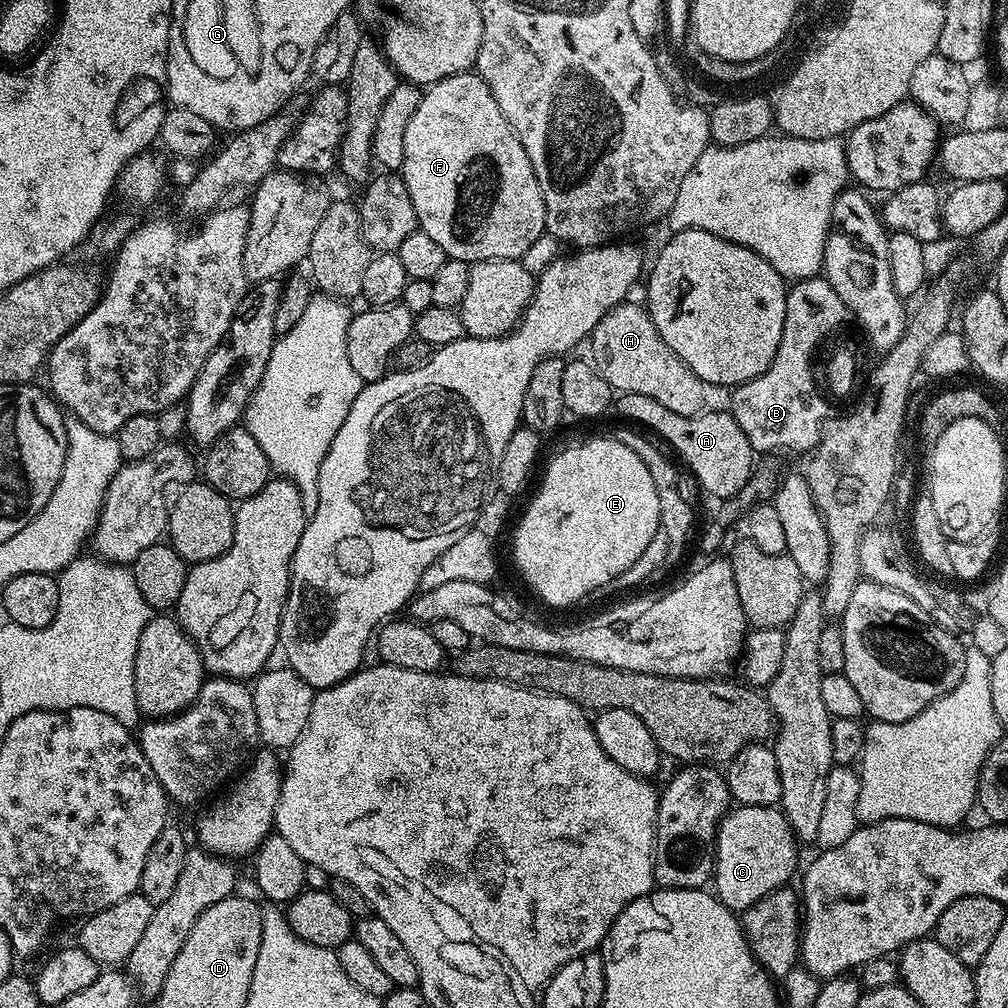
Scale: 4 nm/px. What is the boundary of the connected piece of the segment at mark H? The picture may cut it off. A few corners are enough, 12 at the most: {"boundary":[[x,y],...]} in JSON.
{"boundary":[[643,303],[614,306],[591,363],[617,393],[674,414],[705,411],[706,385]]}

